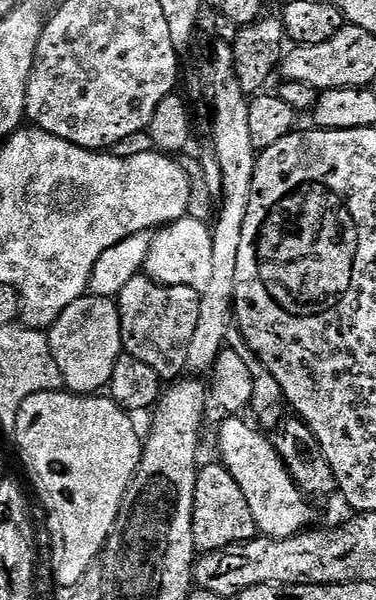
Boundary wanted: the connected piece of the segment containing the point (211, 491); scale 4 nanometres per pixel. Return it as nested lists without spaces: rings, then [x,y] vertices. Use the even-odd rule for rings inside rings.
[[[200,465],[197,476],[197,492],[195,493],[195,507],[193,508],[193,536],[195,549],[199,552],[223,550],[226,546],[235,546],[238,542],[247,542],[256,537],[257,527],[253,508],[245,498],[245,492],[233,480],[226,466]]]

